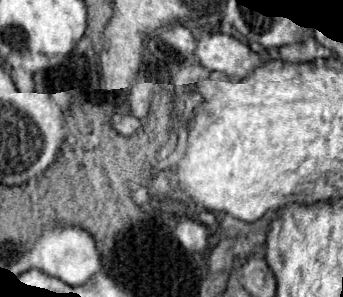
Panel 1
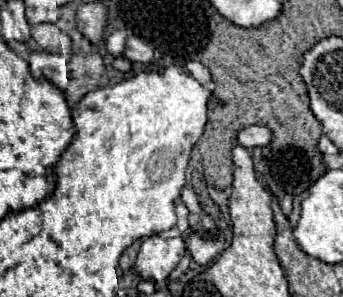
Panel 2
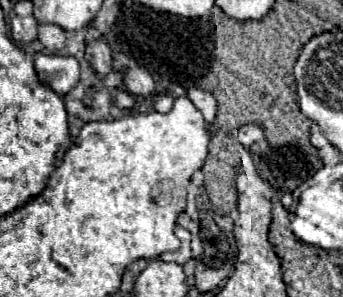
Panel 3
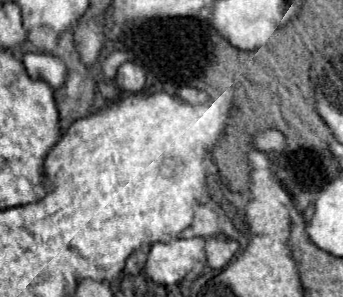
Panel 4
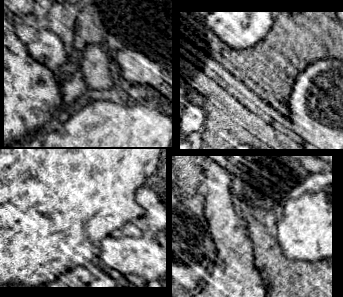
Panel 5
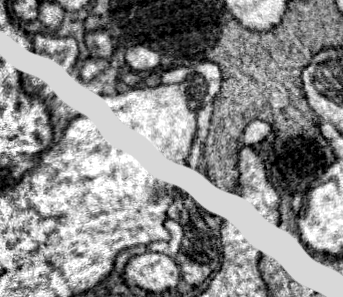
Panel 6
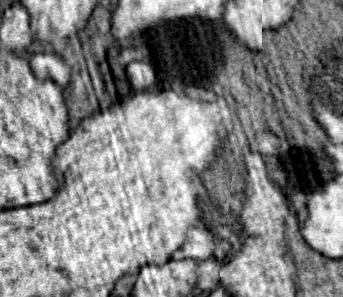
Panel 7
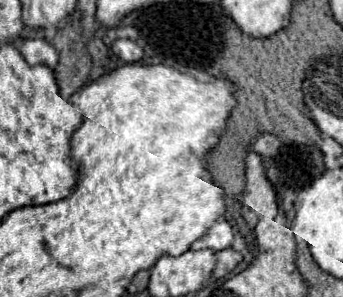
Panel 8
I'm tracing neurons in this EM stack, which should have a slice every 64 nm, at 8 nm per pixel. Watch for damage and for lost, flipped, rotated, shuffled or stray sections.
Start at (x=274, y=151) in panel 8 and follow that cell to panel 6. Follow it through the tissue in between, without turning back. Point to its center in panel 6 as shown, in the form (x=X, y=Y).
(x=257, y=132)

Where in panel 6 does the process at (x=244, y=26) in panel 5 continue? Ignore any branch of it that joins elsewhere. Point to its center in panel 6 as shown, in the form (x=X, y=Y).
(x=255, y=1)

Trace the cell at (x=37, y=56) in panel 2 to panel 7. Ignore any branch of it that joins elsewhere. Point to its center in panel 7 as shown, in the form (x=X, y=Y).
(x=47, y=67)

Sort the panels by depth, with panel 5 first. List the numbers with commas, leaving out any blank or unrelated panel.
5, 1, 6, 3, 2, 4, 7, 8

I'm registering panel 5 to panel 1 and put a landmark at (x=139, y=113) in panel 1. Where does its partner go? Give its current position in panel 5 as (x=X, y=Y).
(x=216, y=166)

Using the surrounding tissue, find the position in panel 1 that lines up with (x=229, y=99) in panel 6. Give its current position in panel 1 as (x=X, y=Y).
(x=134, y=160)

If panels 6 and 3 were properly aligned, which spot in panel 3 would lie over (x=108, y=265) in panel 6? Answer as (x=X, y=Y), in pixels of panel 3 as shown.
(x=114, y=276)

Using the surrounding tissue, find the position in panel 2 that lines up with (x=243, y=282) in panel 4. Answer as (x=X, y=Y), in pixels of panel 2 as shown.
(x=229, y=280)

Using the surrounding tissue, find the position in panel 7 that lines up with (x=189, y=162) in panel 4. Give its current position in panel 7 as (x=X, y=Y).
(x=178, y=184)

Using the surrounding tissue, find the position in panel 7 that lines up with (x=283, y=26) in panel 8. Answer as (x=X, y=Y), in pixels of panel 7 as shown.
(x=293, y=17)

